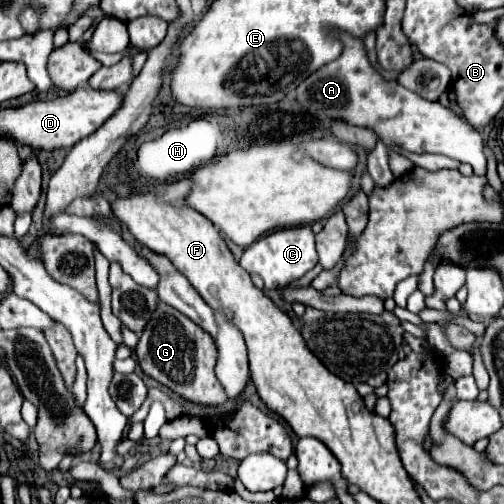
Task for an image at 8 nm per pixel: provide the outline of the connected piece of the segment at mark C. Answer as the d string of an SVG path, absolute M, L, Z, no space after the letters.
M310 225L294 227L294 229L280 229L270 235L264 235L256 243L252 243L240 259L240 265L248 273L258 273L262 277L264 289L284 289L290 283L304 277L316 263L318 263L318 255L316 255L314 233Z

